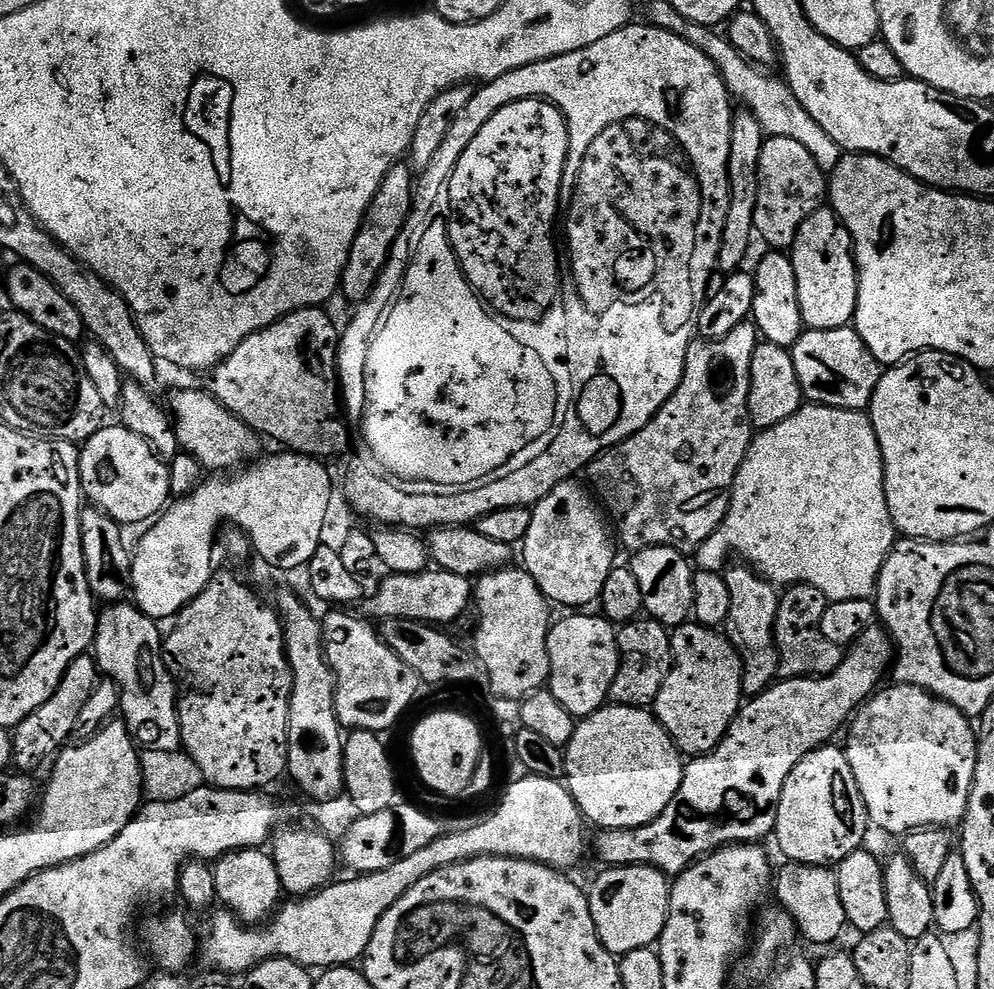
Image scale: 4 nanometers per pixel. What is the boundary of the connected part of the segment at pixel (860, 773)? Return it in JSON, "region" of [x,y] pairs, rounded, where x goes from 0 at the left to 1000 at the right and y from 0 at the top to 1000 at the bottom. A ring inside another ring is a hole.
{"region":[[[902,691],[896,695],[882,699],[852,737],[855,779],[859,779],[873,828],[902,847],[921,837],[965,834],[978,802],[983,741],[974,733],[975,725],[931,696]]]}

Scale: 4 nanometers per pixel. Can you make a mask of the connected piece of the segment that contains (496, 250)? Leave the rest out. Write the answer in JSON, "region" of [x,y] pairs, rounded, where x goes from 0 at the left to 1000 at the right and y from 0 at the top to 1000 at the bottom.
{"region":[[[518,101],[516,105],[511,105],[505,111],[501,111],[501,115],[497,115],[497,119],[493,119],[493,123],[489,123],[485,127],[485,131],[481,131],[481,135],[469,148],[465,160],[461,160],[461,168],[457,172],[457,176],[451,174],[451,182],[447,183],[447,198],[451,198],[451,206],[447,206],[447,251],[454,249],[459,261],[466,264],[467,270],[478,284],[479,289],[483,289],[486,293],[495,291],[491,295],[491,299],[500,304],[501,309],[510,315],[517,317],[523,315],[523,320],[539,320],[539,315],[543,315],[543,311],[547,311],[547,307],[551,309],[551,303],[561,303],[565,284],[557,232],[561,226],[561,215],[564,213],[563,191],[569,185],[569,171],[573,166],[571,145],[573,145],[571,124],[567,122],[567,116],[556,105],[551,104],[550,101]]]}

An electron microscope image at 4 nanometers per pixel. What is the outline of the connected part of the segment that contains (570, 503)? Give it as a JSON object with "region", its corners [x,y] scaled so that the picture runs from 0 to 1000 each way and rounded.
{"region":[[[578,484],[567,485],[536,513],[533,536],[530,537],[525,551],[527,557],[525,570],[528,577],[533,579],[554,610],[559,609],[567,613],[599,610],[603,606],[610,584],[620,570],[611,525],[593,494],[587,488],[584,490],[580,487]]]}

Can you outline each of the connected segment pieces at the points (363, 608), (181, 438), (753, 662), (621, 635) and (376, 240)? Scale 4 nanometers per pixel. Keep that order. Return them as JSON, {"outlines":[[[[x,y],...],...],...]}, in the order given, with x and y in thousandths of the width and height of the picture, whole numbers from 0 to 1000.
{"outlines":[[[[440,574],[428,576],[421,581],[387,581],[378,599],[372,606],[367,604],[360,615],[361,622],[369,627],[408,626],[420,627],[439,633],[461,626],[474,614],[477,605],[477,593],[469,582],[455,580]]],[[[185,392],[173,400],[171,420],[175,426],[181,456],[199,463],[206,475],[213,479],[225,479],[240,474],[263,460],[263,442],[251,429],[245,429],[234,417],[227,415],[212,395],[200,396],[197,392]]],[[[733,573],[727,579],[730,593],[734,596],[734,621],[730,642],[744,662],[748,674],[748,702],[749,705],[756,706],[770,700],[782,687],[785,678],[785,666],[781,656],[781,622],[786,600],[782,592],[773,589],[761,575],[743,573]]],[[[641,625],[627,632],[620,640],[624,672],[616,691],[614,705],[625,716],[655,717],[676,676],[676,644],[673,636],[655,625]]],[[[400,164],[388,176],[388,180],[384,180],[384,188],[380,188],[380,196],[376,196],[368,212],[366,223],[356,241],[356,249],[352,249],[350,264],[342,278],[341,294],[344,299],[346,295],[347,301],[357,309],[364,308],[374,298],[394,250],[404,243],[406,230],[414,215],[415,197],[416,175],[409,165]]]]}

